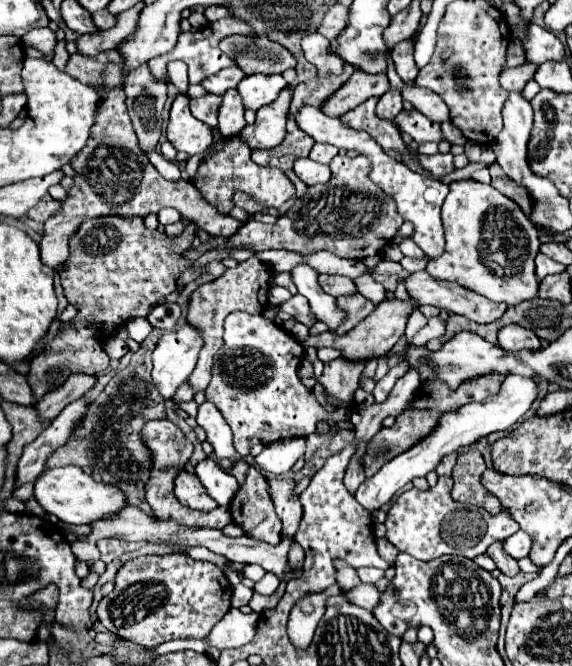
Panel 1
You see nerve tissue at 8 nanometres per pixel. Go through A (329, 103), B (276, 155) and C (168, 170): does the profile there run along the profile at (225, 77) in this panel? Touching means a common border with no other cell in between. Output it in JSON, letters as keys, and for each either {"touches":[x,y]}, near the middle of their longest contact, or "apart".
{"A":"apart","B":"apart","C":"apart"}

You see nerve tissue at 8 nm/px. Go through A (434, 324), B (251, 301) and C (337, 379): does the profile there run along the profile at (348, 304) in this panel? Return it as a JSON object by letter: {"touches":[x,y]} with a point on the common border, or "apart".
{"A":"apart","B":"apart","C":"apart"}

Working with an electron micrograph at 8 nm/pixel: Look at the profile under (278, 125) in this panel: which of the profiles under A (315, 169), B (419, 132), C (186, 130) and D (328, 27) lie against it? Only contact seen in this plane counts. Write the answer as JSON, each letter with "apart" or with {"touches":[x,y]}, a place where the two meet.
{"A":"apart","B":"apart","C":"apart","D":"apart"}

